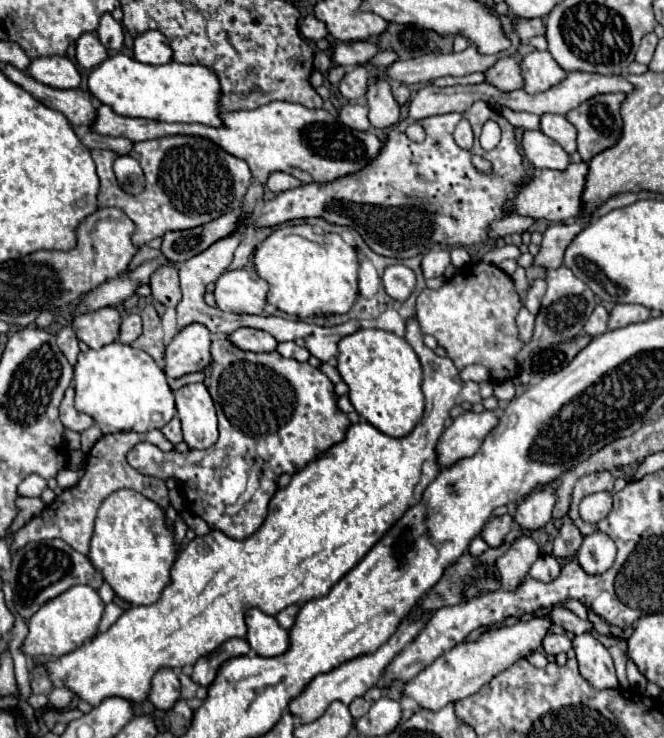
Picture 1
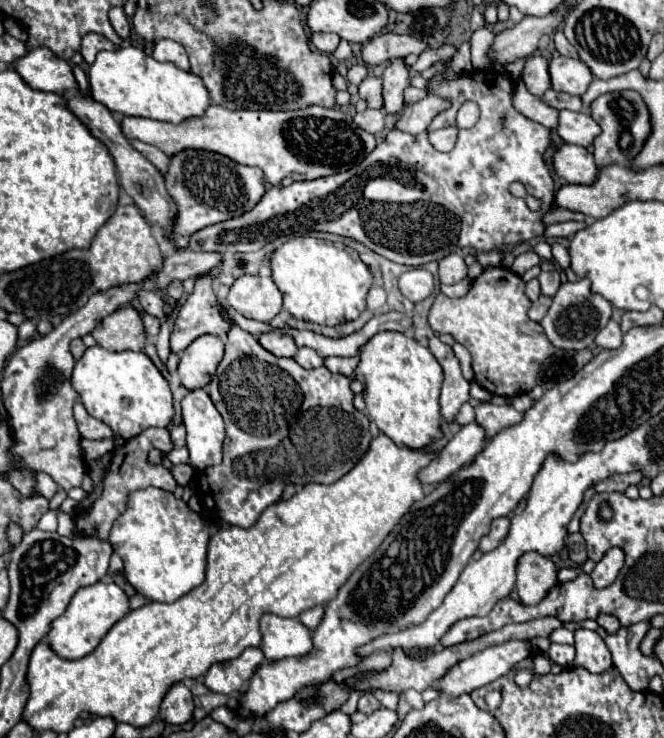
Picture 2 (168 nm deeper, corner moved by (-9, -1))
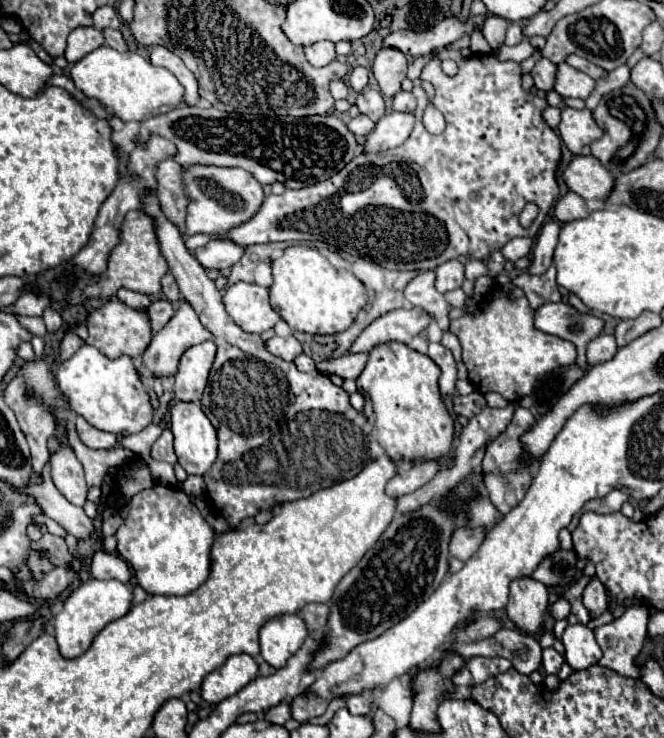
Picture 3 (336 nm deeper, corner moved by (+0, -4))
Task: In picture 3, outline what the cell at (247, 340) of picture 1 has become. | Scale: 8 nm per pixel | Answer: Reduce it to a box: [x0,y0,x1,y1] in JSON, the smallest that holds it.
[266,336,302,362]

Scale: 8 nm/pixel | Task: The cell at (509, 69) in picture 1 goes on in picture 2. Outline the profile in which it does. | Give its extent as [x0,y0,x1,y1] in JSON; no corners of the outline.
[521,55,549,95]

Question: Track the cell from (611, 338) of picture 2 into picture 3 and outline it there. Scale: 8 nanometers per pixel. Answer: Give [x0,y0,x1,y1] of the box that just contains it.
[586,334,618,366]

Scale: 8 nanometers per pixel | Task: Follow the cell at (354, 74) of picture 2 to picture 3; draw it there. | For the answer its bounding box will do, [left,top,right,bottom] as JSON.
[350,66,368,92]

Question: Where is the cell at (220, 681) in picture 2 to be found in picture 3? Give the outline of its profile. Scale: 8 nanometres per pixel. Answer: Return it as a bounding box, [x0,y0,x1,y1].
[202,654,258,704]

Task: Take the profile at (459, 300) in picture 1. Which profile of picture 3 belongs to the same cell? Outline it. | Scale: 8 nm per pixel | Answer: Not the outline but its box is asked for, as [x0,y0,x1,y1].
[450,294,576,402]

